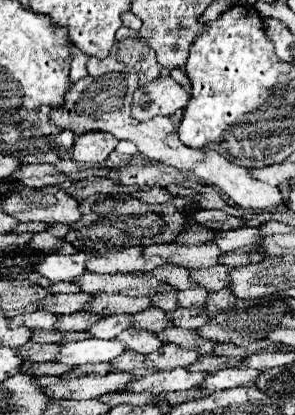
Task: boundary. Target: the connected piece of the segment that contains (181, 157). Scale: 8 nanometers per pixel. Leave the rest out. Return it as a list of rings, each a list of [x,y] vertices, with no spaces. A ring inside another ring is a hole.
[[[123,74],[119,78],[111,78],[107,82],[99,82],[99,78],[85,76],[77,80],[67,92],[65,92],[65,104],[61,108],[51,108],[49,118],[59,126],[59,128],[69,128],[75,132],[75,136],[91,132],[91,130],[103,130],[111,132],[119,140],[131,140],[141,154],[149,160],[159,160],[165,164],[171,164],[179,170],[187,170],[193,164],[197,164],[203,154],[197,150],[187,148],[181,144],[177,136],[171,136],[173,124],[169,118],[153,118],[149,122],[139,122],[137,118],[131,116],[131,94],[137,90],[137,74]],[[97,114],[105,114],[105,118],[95,118]]]

